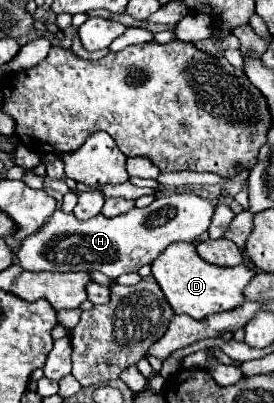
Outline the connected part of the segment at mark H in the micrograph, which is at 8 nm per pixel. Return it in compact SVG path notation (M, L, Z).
M188 193L158 197L144 209L134 207L132 211L112 219L98 213L86 221L78 221L72 213L56 209L38 233L22 241L16 257L18 263L30 271L100 271L106 277L116 279L152 263L170 243L194 243L208 229L212 211L214 205L210 201Z

